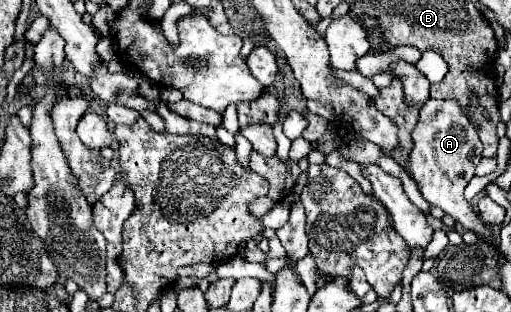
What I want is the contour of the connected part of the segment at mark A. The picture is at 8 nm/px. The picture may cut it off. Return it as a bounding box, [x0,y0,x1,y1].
[409,100,495,246]

